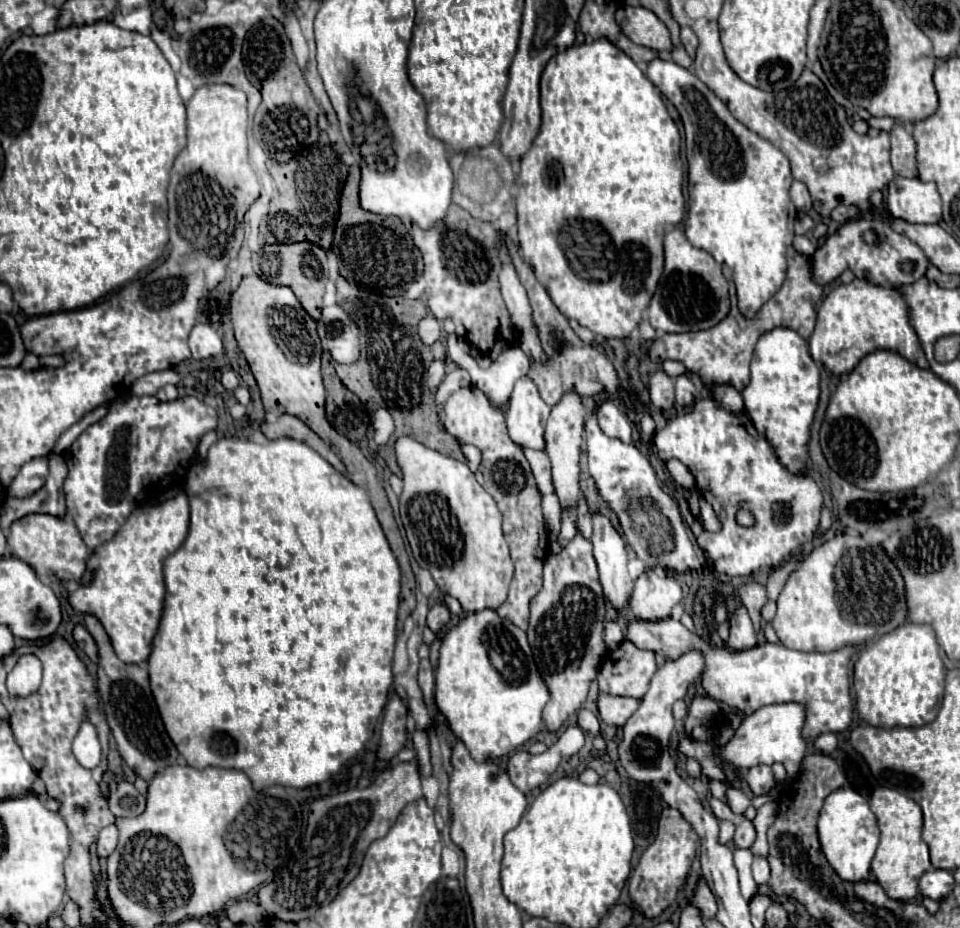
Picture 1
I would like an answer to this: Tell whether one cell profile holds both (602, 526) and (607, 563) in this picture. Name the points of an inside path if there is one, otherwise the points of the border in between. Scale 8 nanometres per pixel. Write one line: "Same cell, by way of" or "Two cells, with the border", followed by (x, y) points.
Same cell, by way of (611, 556)

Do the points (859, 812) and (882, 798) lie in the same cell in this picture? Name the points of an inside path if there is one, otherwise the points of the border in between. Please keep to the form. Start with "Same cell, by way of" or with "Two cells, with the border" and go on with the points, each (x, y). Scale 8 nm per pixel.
Two cells, with the border (869, 799), (870, 808), (872, 809), (872, 812), (876, 815), (877, 825), (880, 829), (879, 844), (876, 853), (872, 858), (870, 868), (872, 878)

